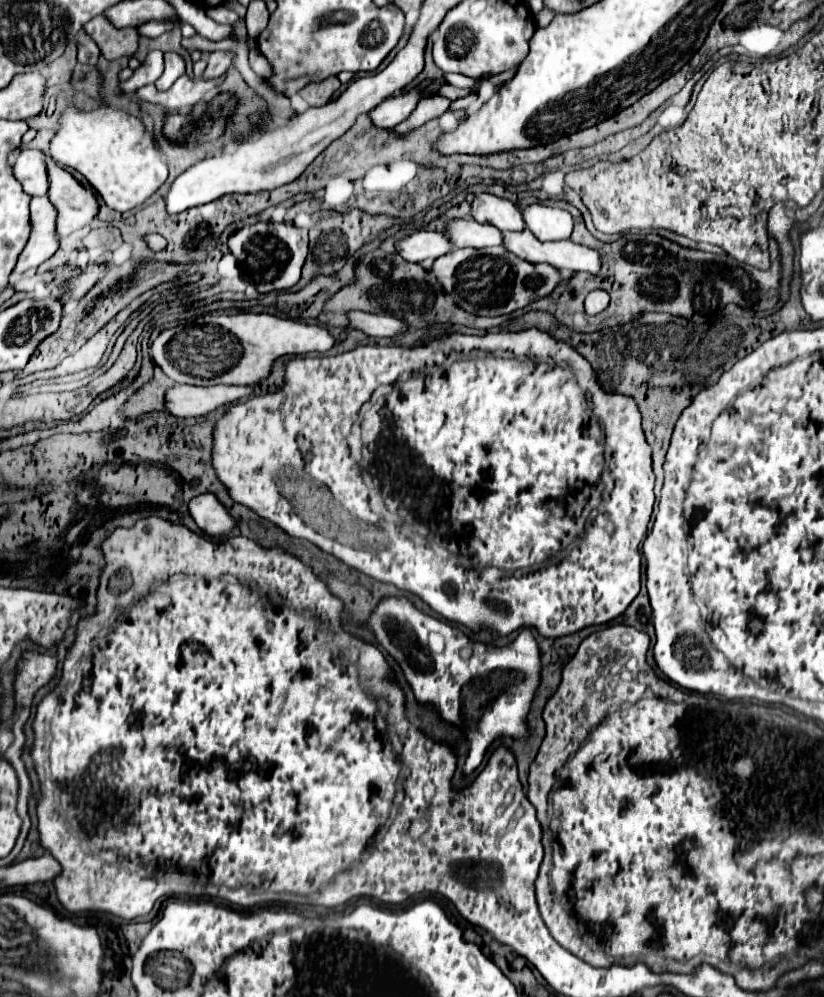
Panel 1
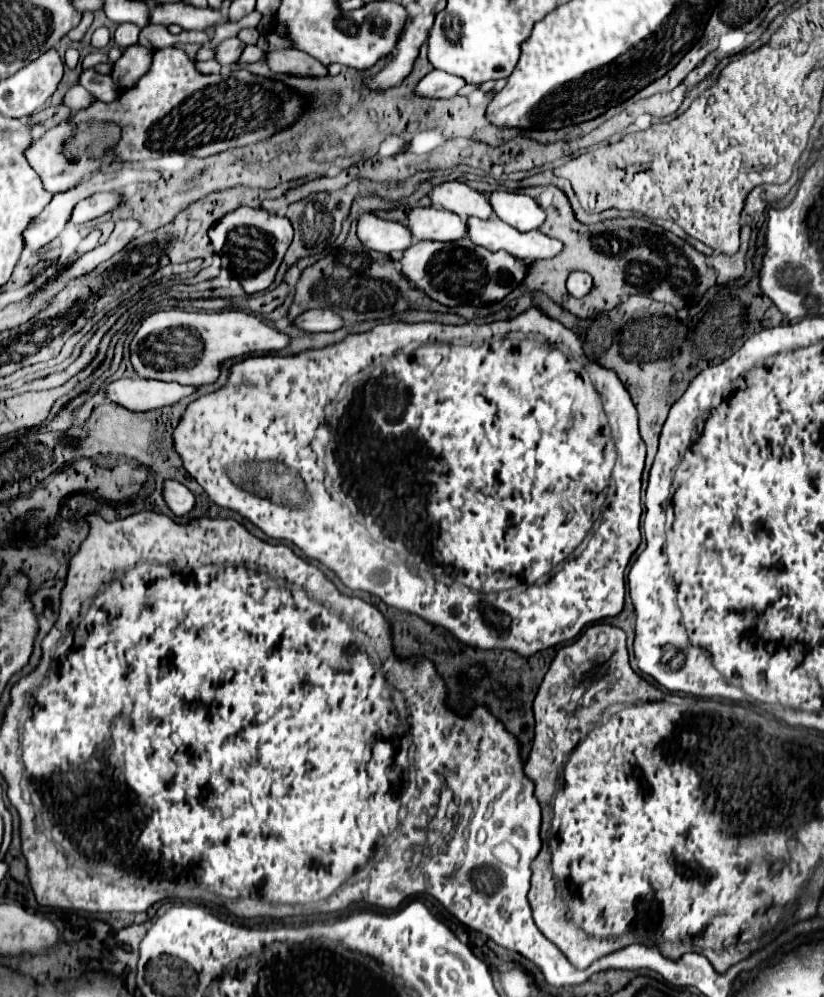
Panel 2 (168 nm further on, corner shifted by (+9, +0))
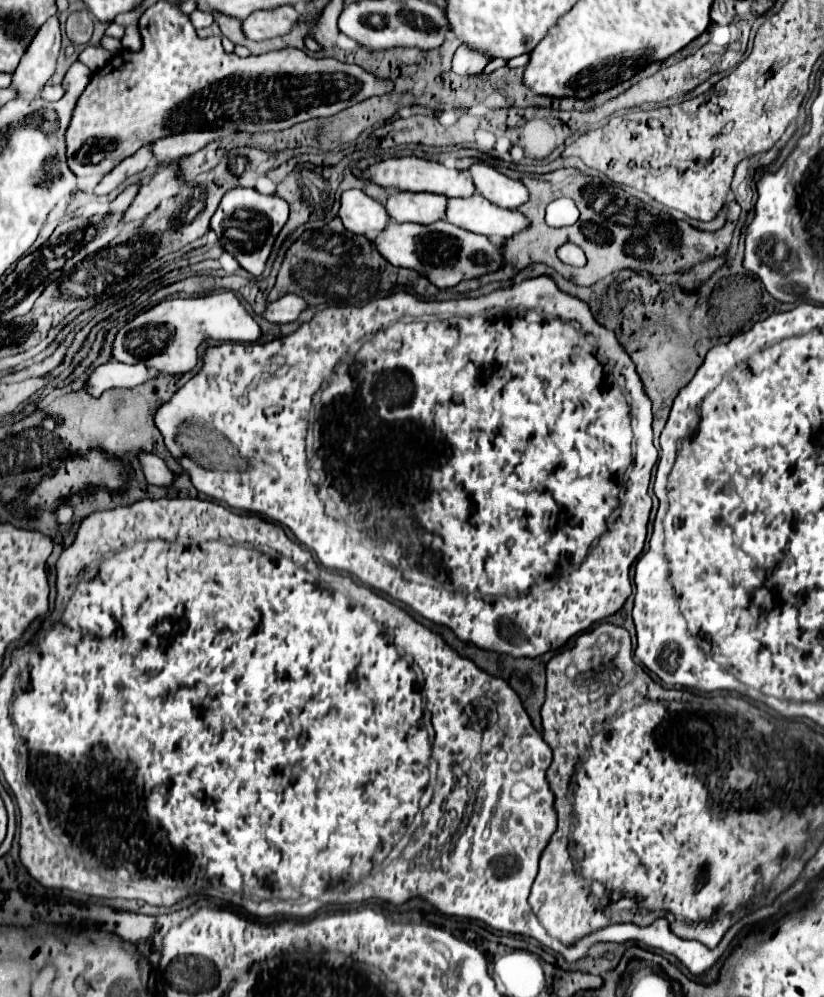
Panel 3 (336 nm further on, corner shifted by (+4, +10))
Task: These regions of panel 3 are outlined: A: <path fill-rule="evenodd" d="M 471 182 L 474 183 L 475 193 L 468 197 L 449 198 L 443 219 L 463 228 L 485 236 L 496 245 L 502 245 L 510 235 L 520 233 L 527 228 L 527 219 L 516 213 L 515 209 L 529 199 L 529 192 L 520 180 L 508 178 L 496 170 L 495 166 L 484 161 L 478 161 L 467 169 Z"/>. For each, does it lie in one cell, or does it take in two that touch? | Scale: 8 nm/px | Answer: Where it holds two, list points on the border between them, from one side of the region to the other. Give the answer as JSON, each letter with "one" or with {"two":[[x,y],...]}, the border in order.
{"A":{"two":[[475,193],[479,192],[495,205],[514,210]]}}

